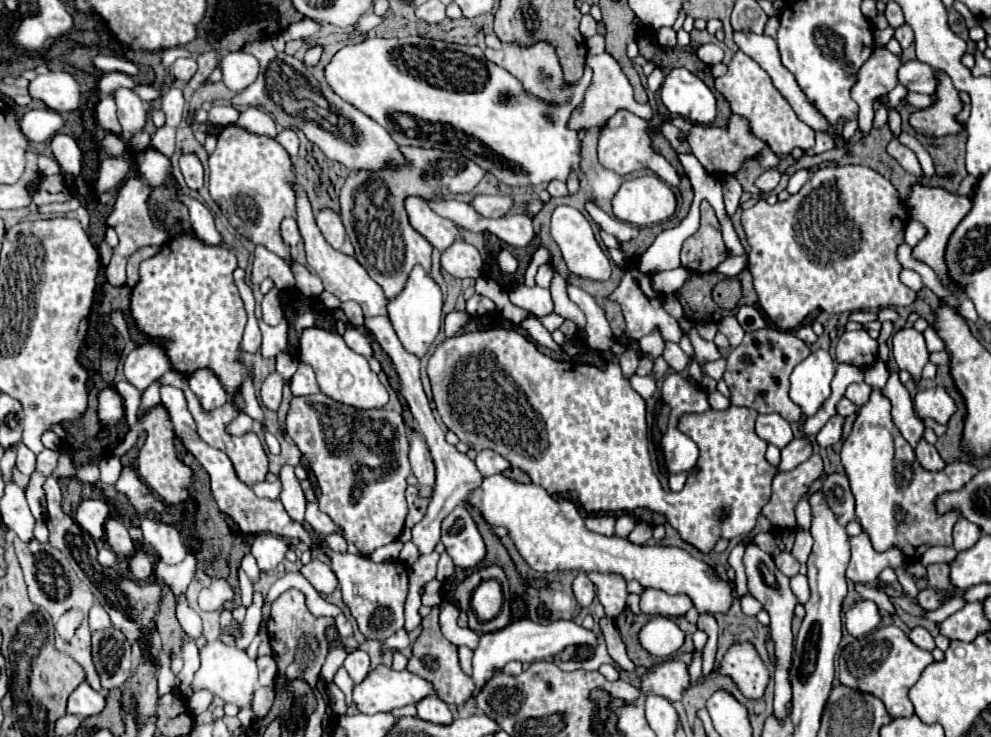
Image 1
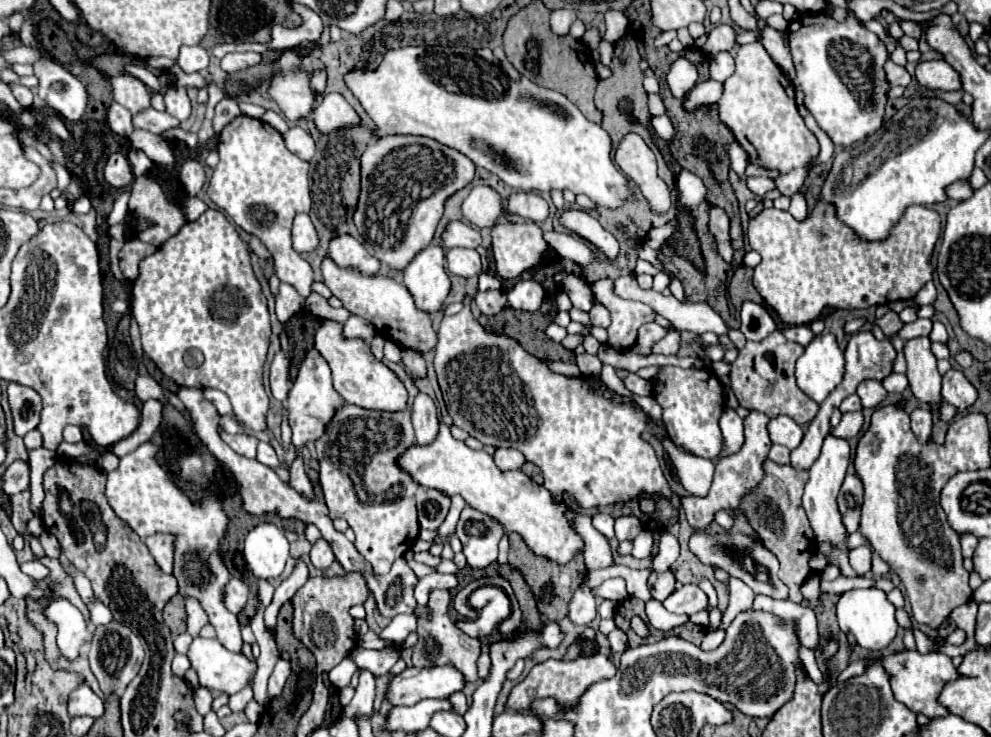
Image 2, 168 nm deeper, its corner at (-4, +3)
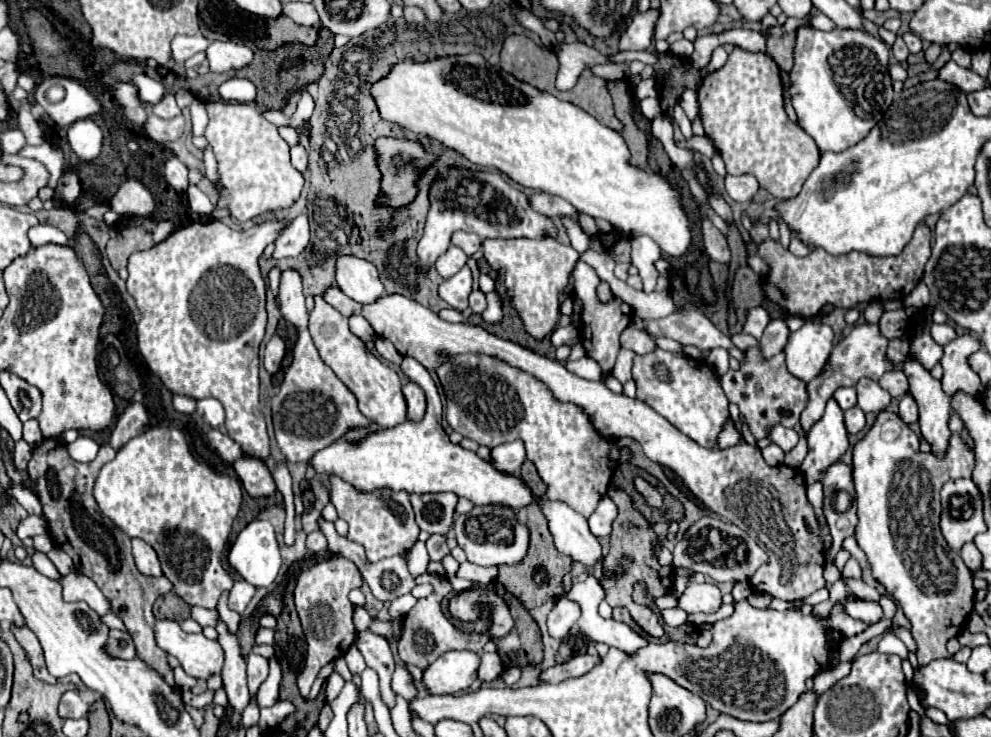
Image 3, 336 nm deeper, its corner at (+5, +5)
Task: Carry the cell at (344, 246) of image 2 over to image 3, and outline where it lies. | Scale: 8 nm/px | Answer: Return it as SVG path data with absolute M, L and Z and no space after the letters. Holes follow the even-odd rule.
M343 256L337 260L337 286L359 304L373 304L379 296L385 296L377 268L355 256Z

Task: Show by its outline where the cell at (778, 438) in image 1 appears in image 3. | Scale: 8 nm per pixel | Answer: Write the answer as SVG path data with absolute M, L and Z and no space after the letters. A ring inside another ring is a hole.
M775 426L773 432L769 434L769 438L773 440L773 444L781 446L785 452L793 450L797 440L799 440L799 434L793 430L793 428L783 428L783 426Z

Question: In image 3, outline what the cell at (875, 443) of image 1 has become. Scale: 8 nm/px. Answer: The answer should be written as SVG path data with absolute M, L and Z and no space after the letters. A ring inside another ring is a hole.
M881 412L877 422L867 432L867 436L855 444L853 450L853 480L857 490L857 516L859 524L855 528L855 538L859 548L867 554L873 578L885 586L893 600L901 606L907 620L911 622L911 634L917 640L919 666L927 666L931 660L949 658L947 642L965 628L967 618L975 604L973 572L963 564L959 552L951 550L939 530L941 500L939 490L947 480L969 478L975 466L973 450L967 444L953 436L949 450L943 458L933 456L931 452L919 452L919 438L913 430L903 424L903 420L893 412Z

